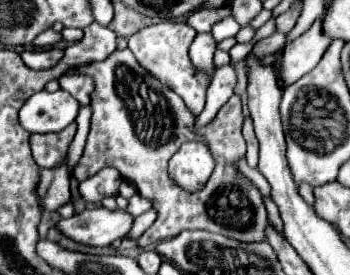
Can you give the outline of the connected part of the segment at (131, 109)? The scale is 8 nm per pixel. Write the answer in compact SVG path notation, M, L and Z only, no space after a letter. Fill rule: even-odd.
M106 58L78 68L68 68L66 76L90 76L94 80L94 92L90 100L92 128L84 146L80 162L74 166L74 178L78 182L94 176L106 166L120 170L120 176L134 182L138 194L152 200L156 210L156 222L136 240L138 248L146 248L154 242L162 242L178 236L184 230L206 230L240 242L264 242L268 212L264 198L256 184L252 184L240 170L238 160L246 154L246 144L240 134L242 104L234 94L216 114L216 118L196 130L196 116L184 106L184 100L166 84L158 82L136 58ZM188 140L206 140L214 152L216 170L214 184L206 184L202 192L182 192L168 178L168 160Z

